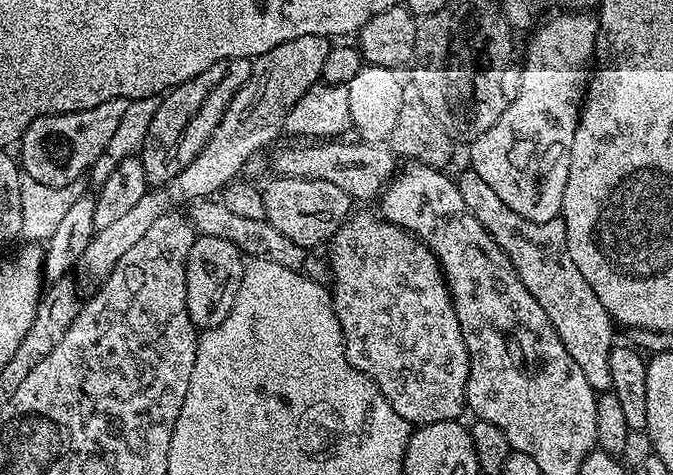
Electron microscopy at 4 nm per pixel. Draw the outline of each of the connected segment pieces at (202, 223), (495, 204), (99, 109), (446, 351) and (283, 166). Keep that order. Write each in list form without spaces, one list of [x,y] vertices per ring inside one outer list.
[[[220,198],[193,200],[191,204],[187,205],[186,215],[199,235],[226,238],[226,242],[233,244],[245,257],[266,262],[278,262],[278,266],[286,266],[295,272],[303,270],[308,279],[317,282],[325,279],[325,265],[321,261],[320,265],[316,260],[308,260],[309,249],[298,246],[298,242],[290,242],[290,238],[286,238],[286,234],[274,230],[274,226],[270,226],[267,219],[251,219],[234,214],[233,211],[226,210],[226,206],[223,205]]]
[[[465,170],[458,176],[460,193],[470,209],[470,214],[482,222],[482,226],[498,242],[498,246],[510,258],[518,278],[522,278],[522,286],[534,294],[534,302],[546,310],[546,318],[550,318],[550,326],[562,338],[562,346],[566,346],[566,354],[578,362],[582,374],[586,374],[586,382],[596,393],[610,392],[612,379],[610,378],[610,354],[614,347],[612,341],[612,328],[614,321],[612,316],[598,302],[598,294],[590,290],[590,282],[582,278],[582,270],[574,266],[574,258],[570,258],[568,239],[566,238],[566,226],[563,219],[557,218],[550,222],[530,222],[522,218],[498,193],[485,182],[478,178],[478,174],[471,170]]]
[[[112,96],[110,102],[102,102],[102,106],[90,106],[90,110],[34,118],[18,141],[18,163],[22,172],[45,186],[70,186],[75,179],[83,177],[91,169],[98,154],[106,150],[118,121],[126,115],[127,105],[127,100]]]
[[[353,211],[349,215],[348,221],[332,236],[326,248],[326,251],[328,251],[326,264],[330,269],[330,280],[332,276],[332,284],[330,283],[332,309],[340,323],[346,358],[350,362],[350,366],[354,366],[376,383],[378,390],[382,390],[386,402],[390,402],[390,406],[394,406],[394,414],[402,414],[402,418],[409,426],[460,420],[463,417],[463,412],[466,412],[466,386],[470,378],[470,358],[466,350],[466,342],[462,338],[462,330],[456,317],[456,311],[452,305],[452,293],[448,290],[448,282],[444,278],[444,271],[441,270],[439,262],[436,261],[436,255],[418,237],[385,220],[375,211],[372,212]]]
[[[300,142],[297,148],[284,148],[272,158],[273,173],[286,178],[325,180],[352,197],[353,201],[375,201],[398,171],[398,157],[384,144],[344,144],[348,142]]]

